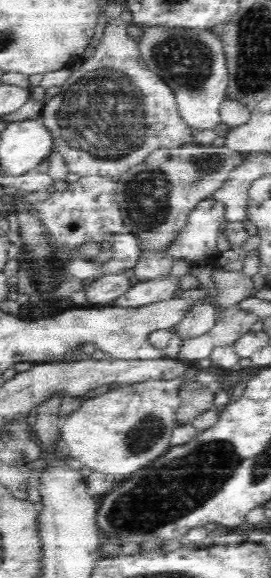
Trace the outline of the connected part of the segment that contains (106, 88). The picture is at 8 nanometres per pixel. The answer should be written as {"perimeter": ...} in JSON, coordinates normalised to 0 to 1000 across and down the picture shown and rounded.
{"perimeter":[[[446,31],[439,35],[410,36],[402,42],[387,42],[380,59],[343,95],[310,107],[292,121],[255,131],[255,138],[221,149],[221,159],[181,171],[181,175],[155,183],[155,192],[148,194],[144,209],[155,211],[170,218],[170,223],[192,232],[196,260],[225,263],[232,272],[240,272],[240,279],[247,279],[247,291],[255,296],[295,306],[347,303],[424,308],[424,311],[432,311],[469,298],[472,291],[483,291],[502,284],[520,284],[542,273],[542,268],[576,256],[642,258],[664,251],[712,247],[712,234],[705,232],[708,221],[657,196],[649,170],[638,157],[598,140],[598,135],[587,130],[542,118],[542,112],[513,90],[513,74],[498,71],[491,64],[476,62],[469,45],[472,42],[454,38]]]}

